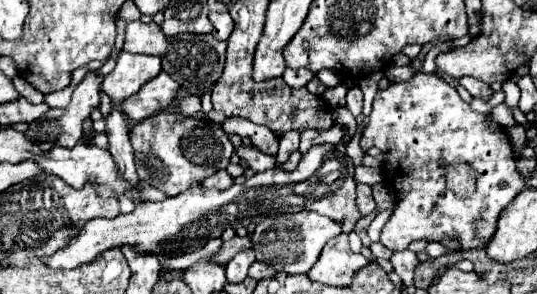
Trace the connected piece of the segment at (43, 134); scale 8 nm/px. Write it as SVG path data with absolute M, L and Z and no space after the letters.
M88 72L82 82L76 86L72 94L72 102L64 110L48 110L40 120L30 124L28 136L32 136L36 142L52 142L52 144L62 144L62 146L74 146L82 138L82 122L92 114L94 108L100 108L100 84L104 76L98 72Z

